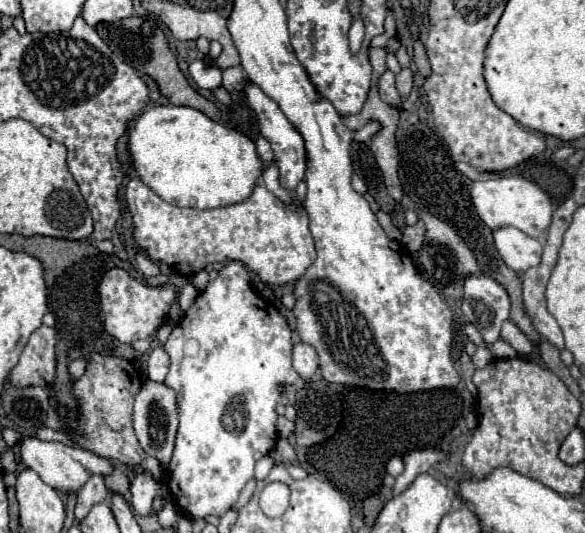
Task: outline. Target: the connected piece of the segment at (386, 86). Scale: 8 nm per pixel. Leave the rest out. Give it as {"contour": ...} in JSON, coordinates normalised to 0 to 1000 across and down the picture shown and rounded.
{"contour":[[[658,133],[648,148],[648,178],[658,193],[672,197],[672,201],[682,201],[685,197],[685,186],[682,186],[682,174],[675,167],[675,137],[672,133]]]}

